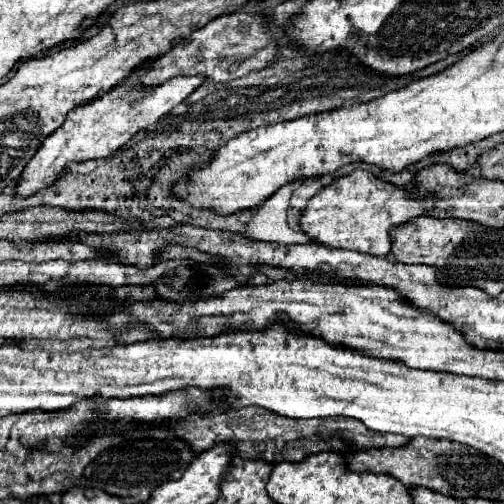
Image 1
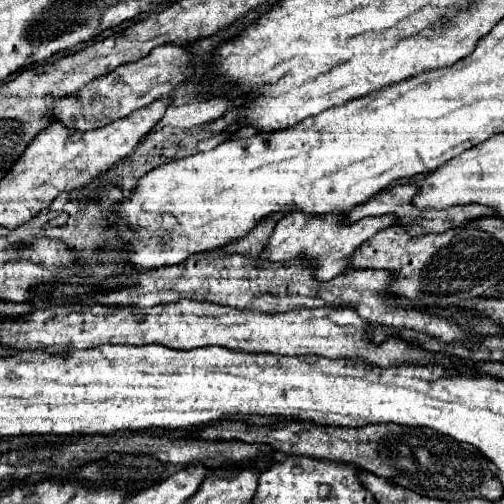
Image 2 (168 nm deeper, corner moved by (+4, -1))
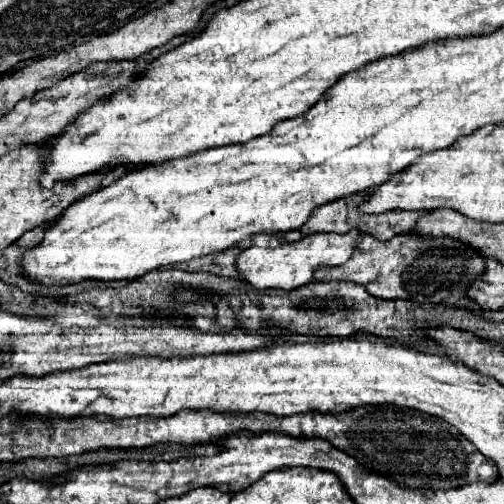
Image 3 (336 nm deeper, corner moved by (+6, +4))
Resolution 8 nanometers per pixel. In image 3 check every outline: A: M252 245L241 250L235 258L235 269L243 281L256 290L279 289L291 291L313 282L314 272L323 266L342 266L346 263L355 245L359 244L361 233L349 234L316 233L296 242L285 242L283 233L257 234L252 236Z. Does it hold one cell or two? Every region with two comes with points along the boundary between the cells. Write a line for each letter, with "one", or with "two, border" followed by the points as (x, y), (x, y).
A: one

